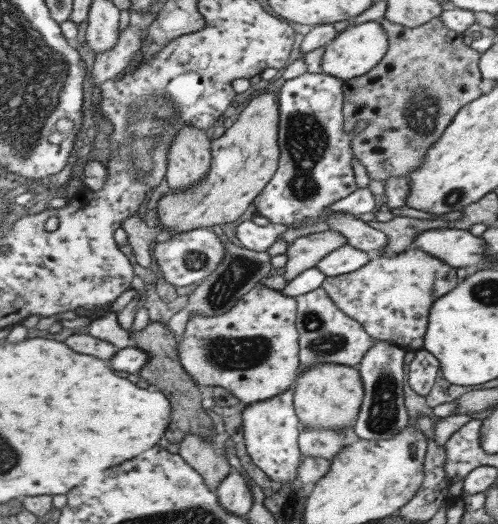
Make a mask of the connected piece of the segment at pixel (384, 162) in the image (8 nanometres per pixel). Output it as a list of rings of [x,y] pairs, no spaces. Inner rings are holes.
[[[385,17],[378,22],[382,25],[387,36],[388,46],[386,52],[382,59],[379,60],[379,63],[367,73],[364,73],[359,77],[351,78],[350,80],[343,80],[342,128],[345,132],[351,134],[350,147],[352,149],[352,155],[359,160],[361,165],[363,165],[367,172],[367,177],[370,179],[378,179],[383,182],[388,177],[409,177],[412,170],[415,170],[416,167],[419,167],[422,164],[427,148],[439,139],[439,136],[443,133],[443,130],[447,127],[451,118],[457,113],[457,110],[462,108],[466,103],[477,99],[482,93],[479,89],[481,77],[478,70],[480,53],[467,47],[463,43],[462,34],[447,29],[443,23],[441,23],[439,17],[429,20],[427,23],[420,25],[419,27],[405,27],[404,25],[393,24],[385,20]],[[381,83],[389,83],[391,87],[399,87],[399,89],[377,89],[377,87],[383,87]]]

